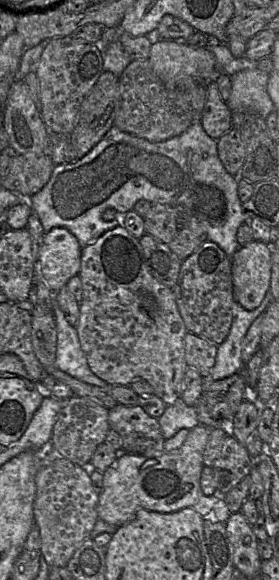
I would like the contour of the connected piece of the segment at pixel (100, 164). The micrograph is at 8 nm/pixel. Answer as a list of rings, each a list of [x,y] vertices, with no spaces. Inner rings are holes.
[[[196,122],[182,134],[161,142],[136,137],[113,125],[88,153],[71,163],[65,163],[64,150],[67,144],[67,136],[54,135],[47,153],[55,164],[51,177],[39,192],[27,199],[44,232],[54,227],[65,227],[78,239],[81,247],[84,247],[104,232],[123,225],[124,214],[132,210],[137,201],[143,199],[150,203],[182,206],[187,209],[205,227],[207,241],[218,244],[231,259],[241,247],[237,240],[237,232],[241,225],[249,222],[247,210],[238,196],[239,179],[242,178],[228,173],[218,156],[217,140],[205,132],[201,122]],[[108,208],[123,214],[122,219],[105,221],[102,214]]]

